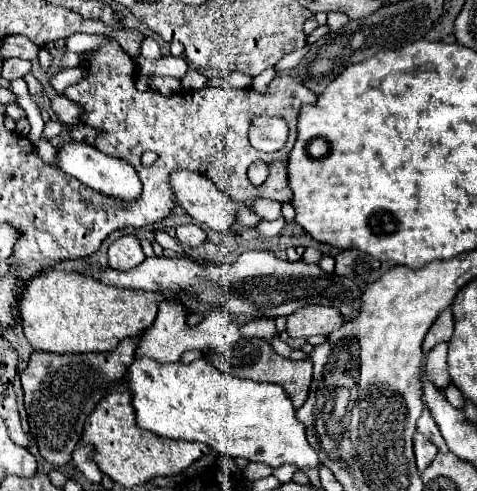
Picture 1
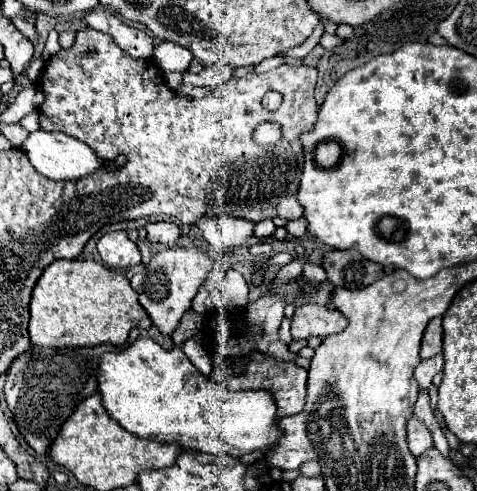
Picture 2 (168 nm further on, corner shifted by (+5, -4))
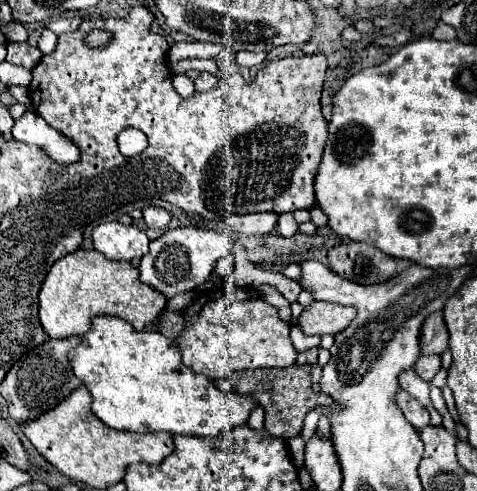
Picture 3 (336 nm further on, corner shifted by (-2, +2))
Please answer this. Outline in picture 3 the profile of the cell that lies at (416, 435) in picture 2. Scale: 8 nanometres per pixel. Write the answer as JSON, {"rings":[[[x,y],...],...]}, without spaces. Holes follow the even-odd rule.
{"rings":[[[400,392],[398,394],[398,408],[404,412],[406,420],[414,426],[414,428],[424,428],[430,424],[430,414],[424,406],[420,406],[420,402],[416,402],[416,398],[412,398],[408,392]]]}

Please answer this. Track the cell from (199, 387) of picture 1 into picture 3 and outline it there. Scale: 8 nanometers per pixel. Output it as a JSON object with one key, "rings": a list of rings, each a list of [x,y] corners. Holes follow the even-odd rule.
{"rings":[[[98,316],[92,320],[92,330],[82,336],[82,342],[70,354],[74,374],[92,392],[94,414],[110,428],[130,430],[130,432],[172,432],[202,438],[224,438],[224,434],[236,426],[246,426],[254,410],[254,398],[248,394],[224,394],[212,380],[204,374],[190,370],[182,358],[180,348],[160,332],[154,330],[132,330],[132,326],[122,318]]]}

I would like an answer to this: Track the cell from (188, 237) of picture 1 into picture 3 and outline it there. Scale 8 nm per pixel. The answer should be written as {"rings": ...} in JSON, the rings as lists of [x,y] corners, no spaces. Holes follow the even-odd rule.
{"rings":[[[144,208],[142,210],[144,214],[144,222],[146,222],[146,228],[150,230],[160,230],[160,228],[166,228],[172,220],[172,214],[164,208]]]}

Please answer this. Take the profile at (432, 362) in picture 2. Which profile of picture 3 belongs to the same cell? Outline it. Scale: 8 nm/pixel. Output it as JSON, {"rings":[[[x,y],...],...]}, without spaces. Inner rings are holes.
{"rings":[[[422,356],[422,358],[416,362],[414,372],[416,372],[420,378],[424,378],[424,380],[430,382],[440,368],[442,368],[442,358],[440,358],[440,356]]]}

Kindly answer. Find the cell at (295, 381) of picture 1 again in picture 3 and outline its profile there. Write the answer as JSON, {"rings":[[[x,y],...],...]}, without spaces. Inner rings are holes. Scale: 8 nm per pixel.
{"rings":[[[310,364],[288,366],[288,368],[256,368],[238,370],[230,376],[234,390],[254,396],[264,408],[264,428],[278,438],[294,438],[302,432],[304,416],[314,406],[328,406],[330,398],[326,394],[316,394],[310,378]]]}

